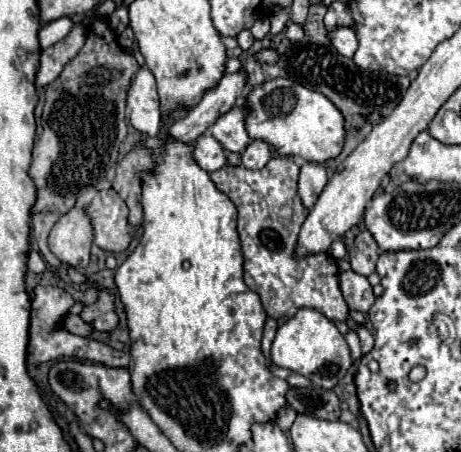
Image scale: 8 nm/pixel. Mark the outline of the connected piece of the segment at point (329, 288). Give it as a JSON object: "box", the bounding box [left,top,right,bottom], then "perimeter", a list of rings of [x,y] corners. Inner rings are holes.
{"box":[211,156,347,320],"perimeter":[[[275,156],[261,170],[225,164],[211,172],[219,192],[227,194],[239,212],[237,234],[243,252],[243,280],[259,294],[267,316],[275,320],[291,318],[299,308],[315,308],[329,320],[347,320],[347,304],[339,290],[339,268],[329,254],[313,254],[303,260],[295,256],[295,240],[307,208],[297,196],[299,166],[289,156]]]}

